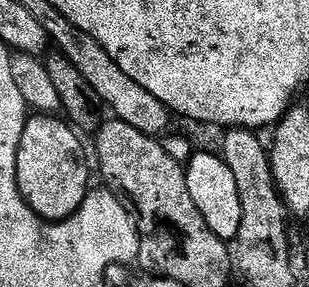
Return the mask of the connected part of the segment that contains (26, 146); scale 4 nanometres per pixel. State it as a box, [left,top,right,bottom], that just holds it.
[17,114,89,222]

